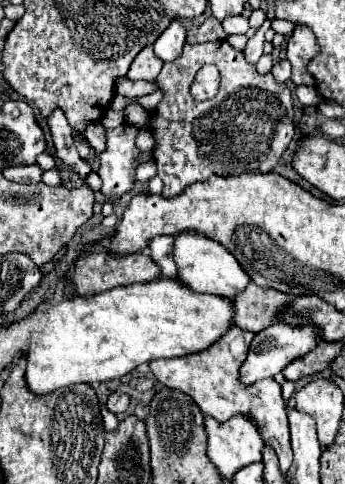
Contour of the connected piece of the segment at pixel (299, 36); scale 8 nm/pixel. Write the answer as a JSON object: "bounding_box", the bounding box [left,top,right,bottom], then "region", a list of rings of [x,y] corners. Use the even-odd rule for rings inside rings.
{"bounding_box":[286,25,320,87],"region":[[[296,25],[292,35],[288,37],[286,43],[286,57],[292,63],[292,77],[290,81],[300,87],[308,85],[314,87],[314,77],[308,73],[308,63],[320,53],[320,45],[312,33],[310,27],[306,25]]]}

